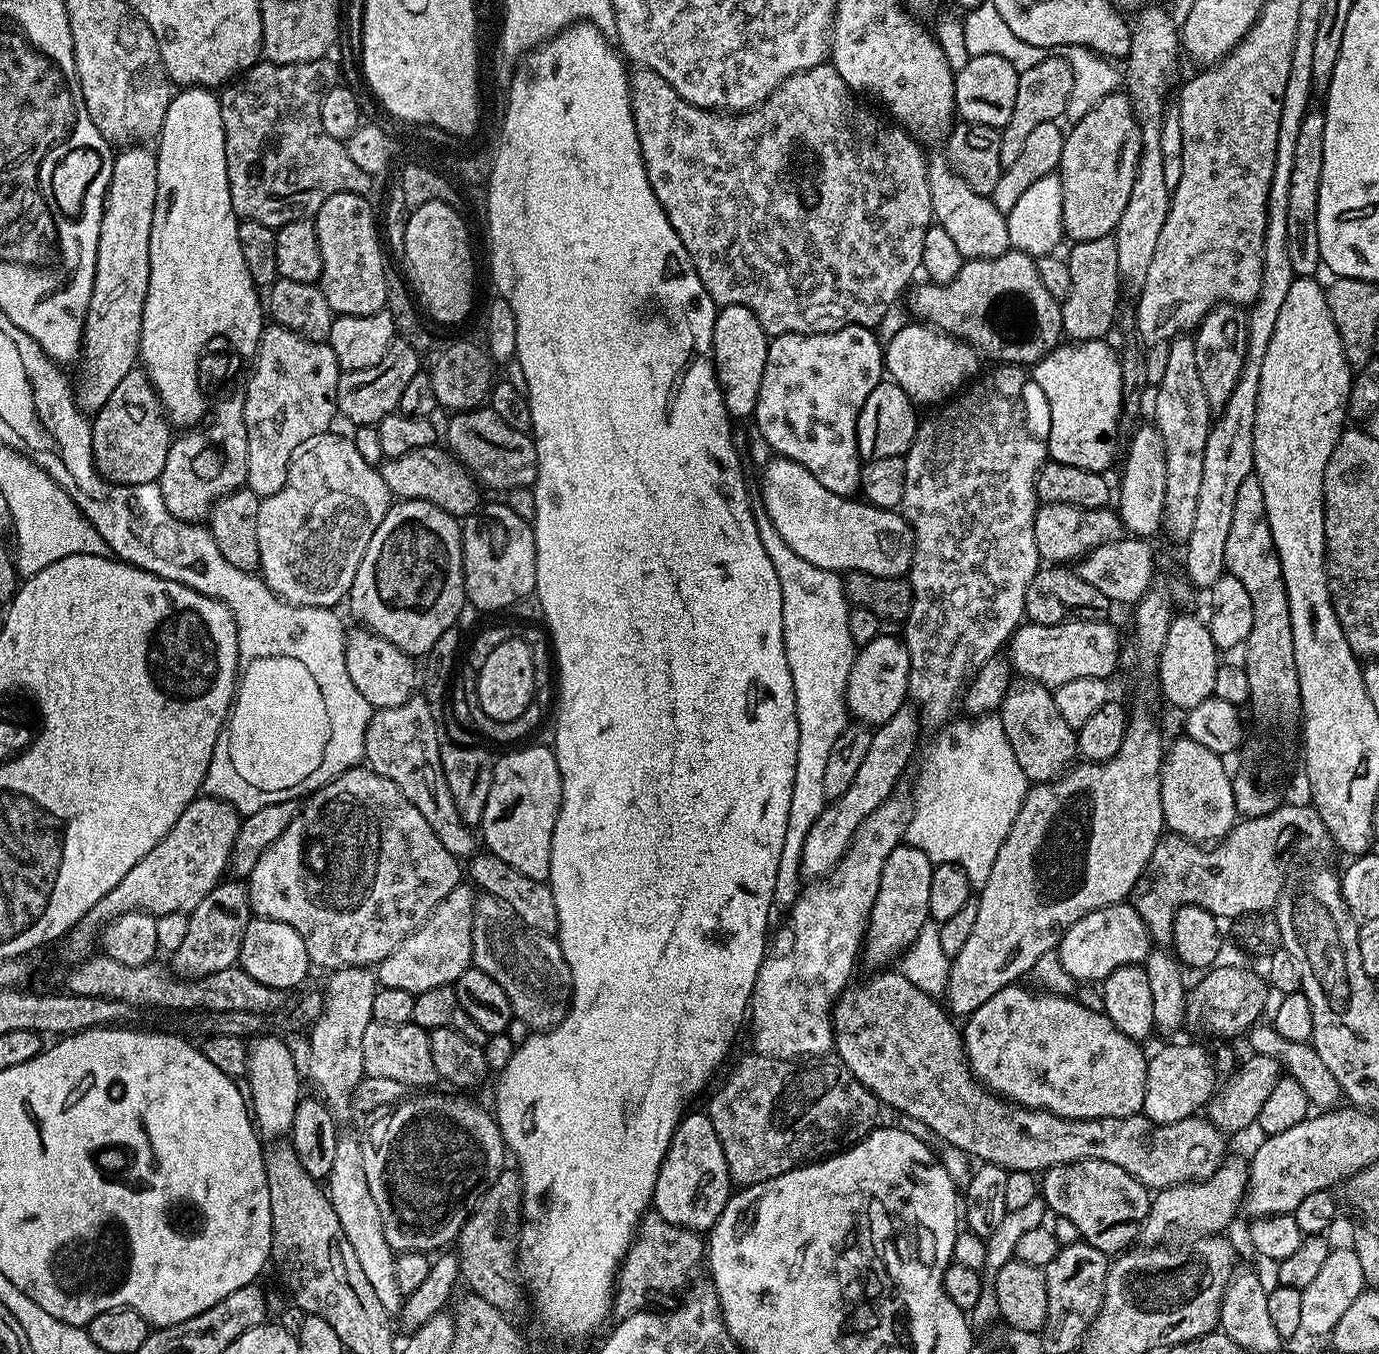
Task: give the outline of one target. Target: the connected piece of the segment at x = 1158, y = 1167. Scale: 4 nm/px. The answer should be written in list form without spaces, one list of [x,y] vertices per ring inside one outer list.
[[[880,970],[869,978],[865,984],[853,983],[845,988],[836,1006],[832,1010],[832,1031],[834,1033],[834,1052],[840,1063],[847,1066],[854,1074],[854,1078],[858,1078],[858,1082],[862,1082],[862,1086],[866,1086],[876,1095],[876,1099],[881,1105],[893,1108],[896,1112],[901,1112],[904,1116],[913,1116],[920,1124],[925,1124],[932,1132],[937,1132],[942,1139],[948,1144],[953,1144],[960,1152],[969,1152],[972,1156],[977,1156],[977,1161],[985,1164],[996,1164],[999,1168],[1006,1168],[1009,1172],[1031,1172],[1033,1174],[1043,1173],[1049,1168],[1058,1166],[1059,1164],[1072,1164],[1080,1160],[1096,1160],[1106,1161],[1122,1167],[1134,1178],[1138,1178],[1138,1182],[1142,1182],[1145,1188],[1149,1190],[1159,1190],[1169,1188],[1175,1184],[1191,1184],[1193,1180],[1205,1180],[1210,1178],[1210,1174],[1214,1174],[1214,1170],[1218,1170],[1218,1166],[1226,1159],[1224,1152],[1225,1133],[1221,1132],[1206,1118],[1199,1115],[1188,1116],[1184,1120],[1179,1120],[1173,1124],[1153,1124],[1143,1113],[1136,1113],[1135,1116],[1127,1116],[1124,1119],[1118,1118],[1102,1118],[1101,1120],[1067,1120],[1061,1116],[1056,1116],[1053,1112],[1040,1112],[1037,1108],[1022,1108],[1018,1104],[1011,1103],[989,1091],[983,1084],[972,1075],[971,1068],[964,1054],[964,1037],[961,1029],[956,1028],[953,1017],[949,1015],[943,1007],[940,1008],[933,997],[927,996],[922,990],[918,990],[918,986],[914,986],[914,982],[907,980],[903,972],[899,970]]]

